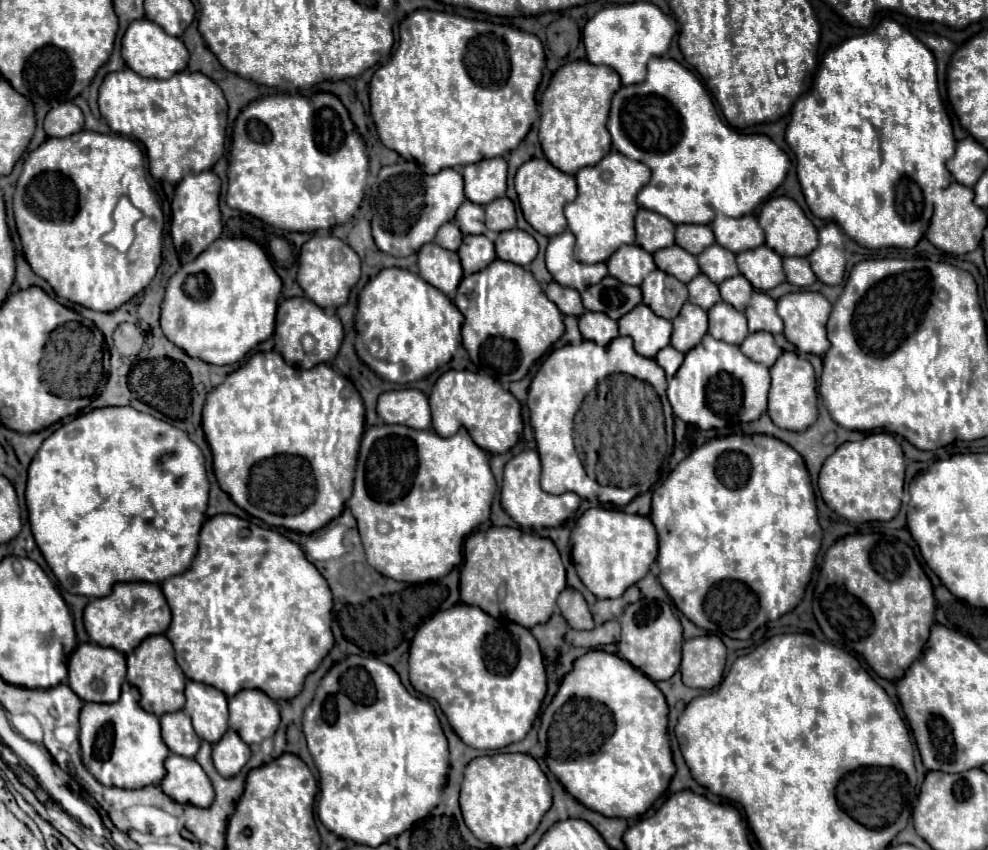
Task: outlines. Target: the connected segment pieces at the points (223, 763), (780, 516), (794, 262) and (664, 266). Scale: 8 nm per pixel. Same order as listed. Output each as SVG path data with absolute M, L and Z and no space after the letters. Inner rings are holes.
M228 729L224 739L212 745L212 761L220 775L232 777L240 773L240 769L250 759L250 747L236 735L236 731Z
M732 433L728 437L718 437L718 439L710 439L708 443L704 443L702 447L698 447L696 451L692 451L684 461L678 463L678 467L670 473L670 477L654 489L652 495L652 513L650 519L658 531L658 579L662 583L662 587L668 591L668 595L672 597L672 601L676 603L676 607L700 629L706 629L710 633L722 633L728 635L732 639L748 639L760 625L764 625L766 621L774 621L778 617L782 617L784 613L792 611L804 597L806 585L810 583L812 577L812 569L814 569L814 559L816 553L820 549L820 541L822 541L822 529L818 523L818 515L816 515L816 501L814 501L814 491L812 491L812 483L810 483L810 475L808 469L804 465L804 459L798 451L794 451L788 443L770 437L770 435L738 435Z
M784 257L786 279L796 287L808 287L816 281L816 275L806 257Z
M678 245L656 251L654 261L656 261L658 269L668 271L670 275L680 279L682 283L688 283L690 279L694 279L700 273L696 257L688 251L684 251L682 247L678 247Z

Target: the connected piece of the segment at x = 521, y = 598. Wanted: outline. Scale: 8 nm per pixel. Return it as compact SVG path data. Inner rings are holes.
M490 527L486 531L472 533L464 543L464 565L460 577L460 599L462 603L476 605L488 615L504 615L524 627L534 627L546 623L556 609L556 597L566 589L566 569L562 565L560 553L552 539L540 537L536 533L524 533L516 527Z

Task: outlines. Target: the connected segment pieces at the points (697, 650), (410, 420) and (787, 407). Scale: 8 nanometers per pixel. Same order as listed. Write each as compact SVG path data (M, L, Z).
M702 635L684 641L682 681L688 687L712 689L722 681L726 663L726 645L718 635Z
M418 389L382 393L378 397L378 415L384 423L408 423L408 427L430 429L428 397Z
M782 353L776 363L770 367L772 387L768 393L768 415L780 429L788 431L804 431L818 417L816 407L816 377L808 359L798 353Z

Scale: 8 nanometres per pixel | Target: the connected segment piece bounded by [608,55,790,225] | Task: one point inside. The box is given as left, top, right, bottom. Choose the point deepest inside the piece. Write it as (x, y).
(700, 166)

